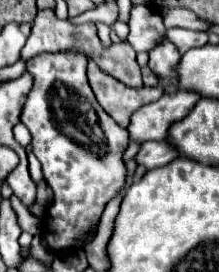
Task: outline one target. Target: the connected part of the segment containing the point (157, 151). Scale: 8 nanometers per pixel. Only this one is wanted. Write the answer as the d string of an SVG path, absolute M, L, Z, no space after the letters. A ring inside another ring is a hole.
M148 141L148 143L142 143L140 151L136 153L136 163L146 167L146 171L150 171L154 167L162 167L162 165L174 161L176 155L178 153L166 141L162 141L162 143Z

